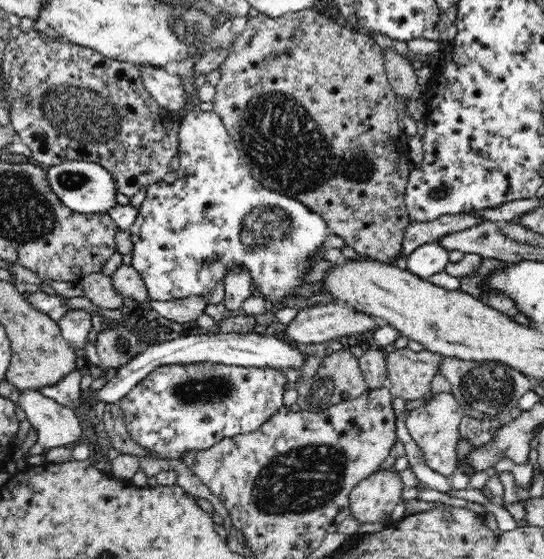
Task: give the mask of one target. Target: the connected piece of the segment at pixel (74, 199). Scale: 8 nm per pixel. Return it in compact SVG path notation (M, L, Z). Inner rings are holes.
M73 161L72 163L50 166L46 170L46 180L52 192L56 194L63 204L75 214L104 213L108 207L117 204L118 195L114 178L108 170L98 164L87 161Z

